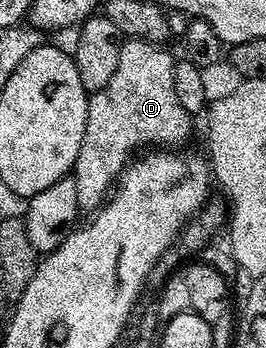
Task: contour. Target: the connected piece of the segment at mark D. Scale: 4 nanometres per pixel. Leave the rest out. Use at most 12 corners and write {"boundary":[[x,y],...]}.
{"boundary":[[124,41],[90,95],[73,171],[80,211],[102,207],[136,152],[179,148],[192,115],[176,59]]}

